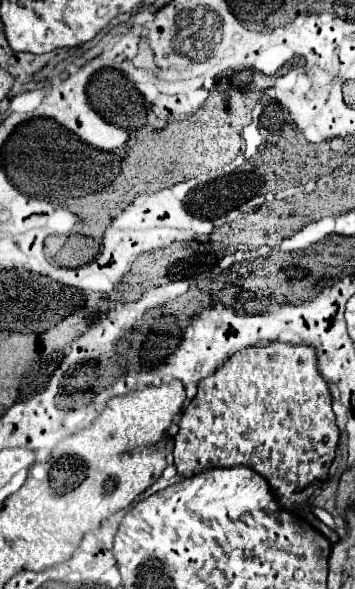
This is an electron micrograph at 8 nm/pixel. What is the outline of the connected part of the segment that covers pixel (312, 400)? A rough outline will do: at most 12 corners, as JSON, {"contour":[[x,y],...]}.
{"contour":[[313,347],[229,357],[185,409],[179,475],[251,467],[307,499],[339,427]]}

